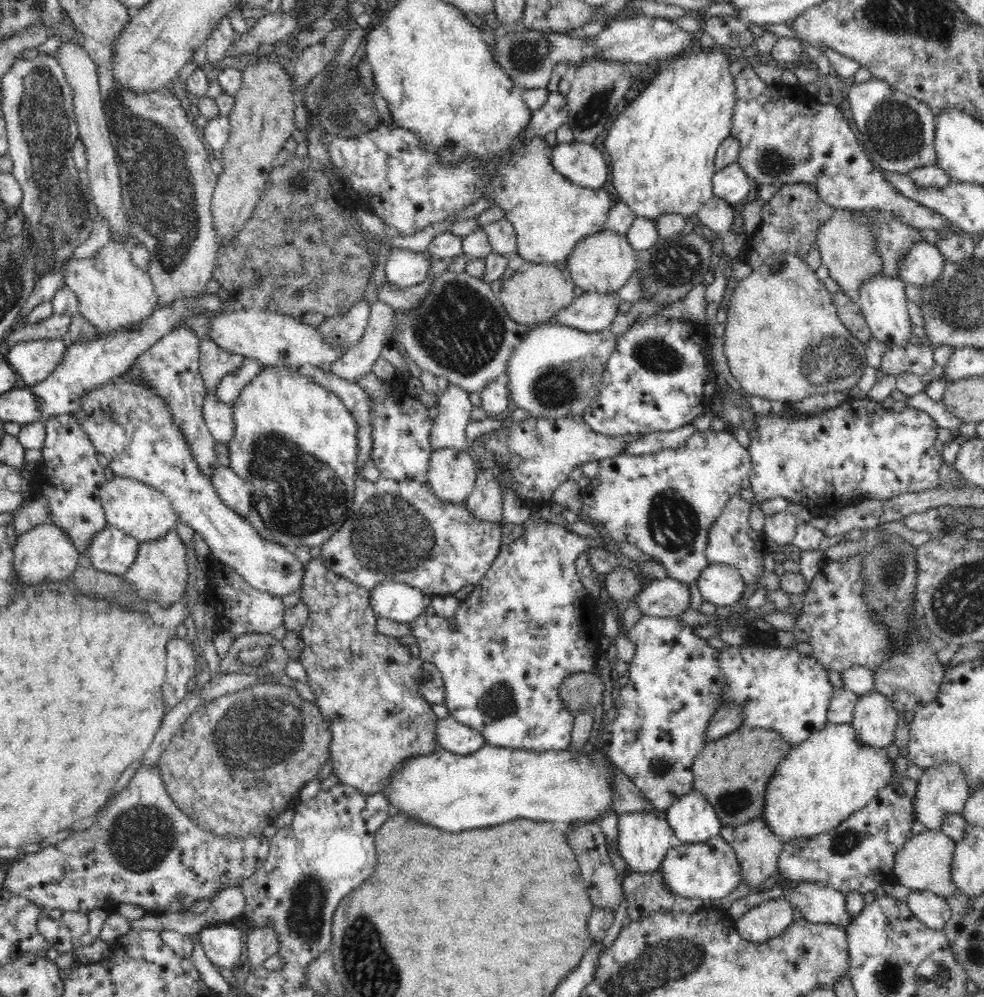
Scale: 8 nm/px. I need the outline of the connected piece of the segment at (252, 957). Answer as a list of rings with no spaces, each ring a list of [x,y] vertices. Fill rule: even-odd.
[[[271,926],[255,928],[248,934],[246,940],[246,962],[244,971],[251,967],[258,967],[269,958],[276,958],[279,940],[276,931]]]

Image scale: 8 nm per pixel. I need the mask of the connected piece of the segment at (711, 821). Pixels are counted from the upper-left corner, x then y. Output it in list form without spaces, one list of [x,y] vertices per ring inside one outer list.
[[[692,790],[665,810],[666,819],[683,843],[706,842],[718,836],[721,822],[706,797]]]

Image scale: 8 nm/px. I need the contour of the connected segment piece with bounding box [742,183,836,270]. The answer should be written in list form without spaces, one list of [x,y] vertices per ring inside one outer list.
[[[808,183],[783,184],[777,188],[773,198],[763,206],[761,222],[757,229],[745,240],[745,255],[747,264],[756,270],[770,256],[776,254],[795,254],[812,270],[821,265],[821,254],[817,243],[818,228],[830,220],[836,209],[824,199],[818,191]]]

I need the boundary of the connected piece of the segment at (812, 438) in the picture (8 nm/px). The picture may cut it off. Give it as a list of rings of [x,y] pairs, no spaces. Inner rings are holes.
[[[853,399],[813,415],[792,415],[792,408],[793,404],[773,402],[770,412],[755,416],[757,428],[750,433],[748,446],[751,456],[749,478],[754,494],[751,504],[760,505],[766,500],[782,497],[790,503],[803,505],[813,517],[830,517],[862,500],[884,500],[906,492],[940,488],[938,472],[943,458],[934,448],[940,427],[923,410],[906,406],[900,412],[894,412],[888,410],[885,403]]]

